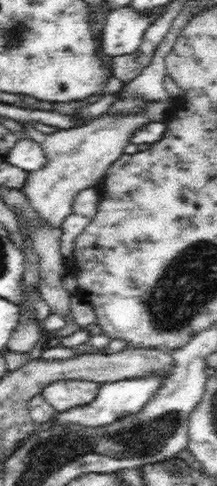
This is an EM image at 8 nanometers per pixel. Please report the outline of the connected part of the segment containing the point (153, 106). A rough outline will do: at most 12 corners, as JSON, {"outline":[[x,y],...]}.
{"outline":[[173,99],[107,113],[49,135],[47,162],[20,189],[61,228],[81,190],[101,186],[132,133],[165,121]]}

